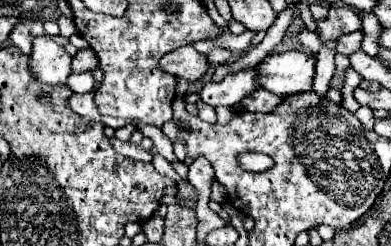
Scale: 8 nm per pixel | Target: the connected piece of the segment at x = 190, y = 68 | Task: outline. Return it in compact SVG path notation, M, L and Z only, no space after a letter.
M185 45L185 47L179 47L179 49L163 55L159 67L161 67L161 71L171 73L175 77L183 77L187 81L197 81L205 75L205 71L209 69L209 63L203 53L197 53L191 45Z

